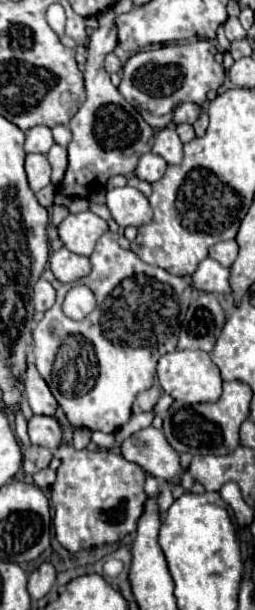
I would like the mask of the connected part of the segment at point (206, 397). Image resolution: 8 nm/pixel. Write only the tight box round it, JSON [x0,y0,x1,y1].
[157,351,221,403]

